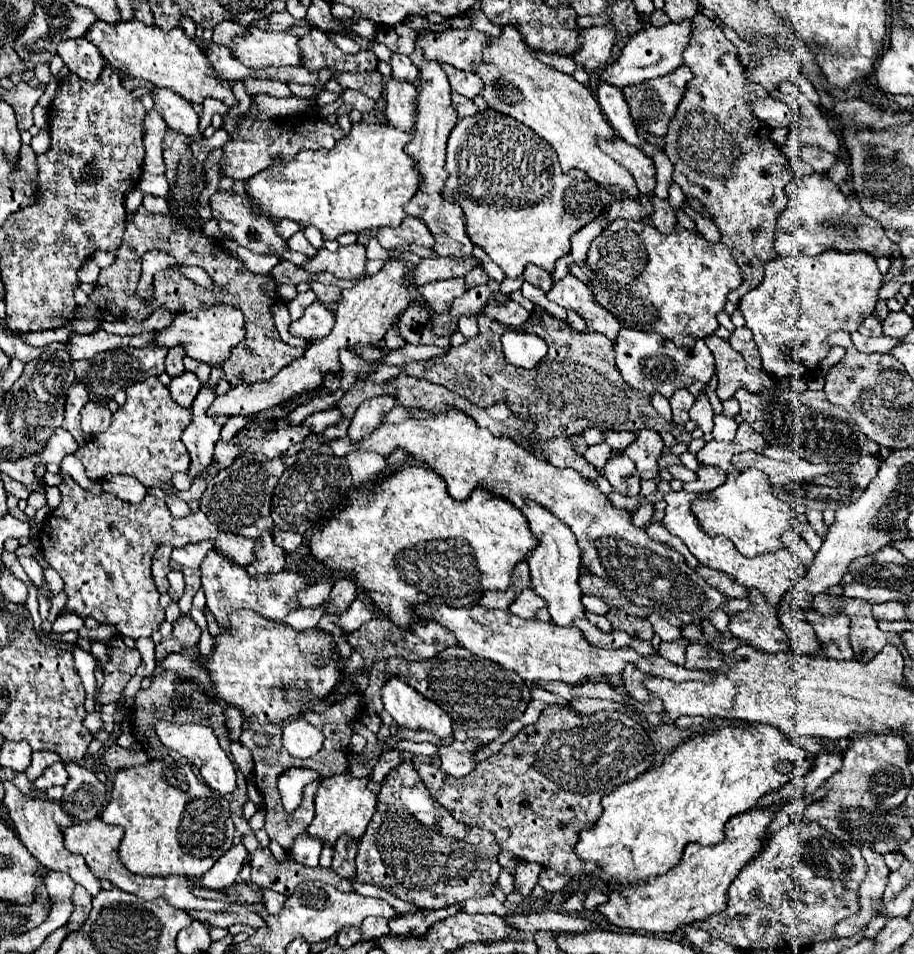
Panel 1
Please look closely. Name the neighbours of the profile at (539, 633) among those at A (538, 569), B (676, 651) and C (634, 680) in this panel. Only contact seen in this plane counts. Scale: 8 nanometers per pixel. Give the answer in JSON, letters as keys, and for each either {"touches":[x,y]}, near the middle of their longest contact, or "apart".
{"A":{"touches":[561,625]},"B":{"touches":[668,659]},"C":{"touches":[635,667]}}

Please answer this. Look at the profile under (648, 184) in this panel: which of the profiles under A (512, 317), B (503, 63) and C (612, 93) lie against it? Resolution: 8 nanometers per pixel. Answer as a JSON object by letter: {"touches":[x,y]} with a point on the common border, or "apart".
{"A":"apart","B":{"touches":[617,161]},"C":{"touches":[624,141]}}

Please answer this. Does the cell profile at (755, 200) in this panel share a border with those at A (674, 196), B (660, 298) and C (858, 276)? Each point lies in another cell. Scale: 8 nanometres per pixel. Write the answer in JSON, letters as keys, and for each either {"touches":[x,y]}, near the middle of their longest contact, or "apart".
{"A":{"touches":[680,188]},"B":{"touches":[737,263]},"C":{"touches":[760,281]}}

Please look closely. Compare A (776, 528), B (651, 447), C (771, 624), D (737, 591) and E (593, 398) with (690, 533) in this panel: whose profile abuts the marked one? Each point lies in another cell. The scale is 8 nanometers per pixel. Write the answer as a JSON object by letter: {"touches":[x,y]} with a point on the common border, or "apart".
{"A":{"touches":[725,535]},"B":"apart","C":{"touches":[764,595]},"D":{"touches":[726,573]},"E":"apart"}

